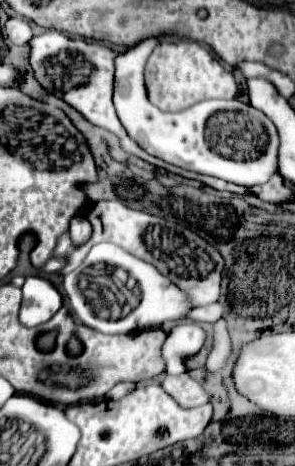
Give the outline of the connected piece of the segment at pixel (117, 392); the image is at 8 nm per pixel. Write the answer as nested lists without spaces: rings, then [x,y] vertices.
[[[122,382],[122,384],[116,384],[116,386],[106,394],[106,398],[110,398],[110,400],[120,400],[120,398],[124,398],[126,394],[130,394],[132,390],[134,390],[134,384]]]

